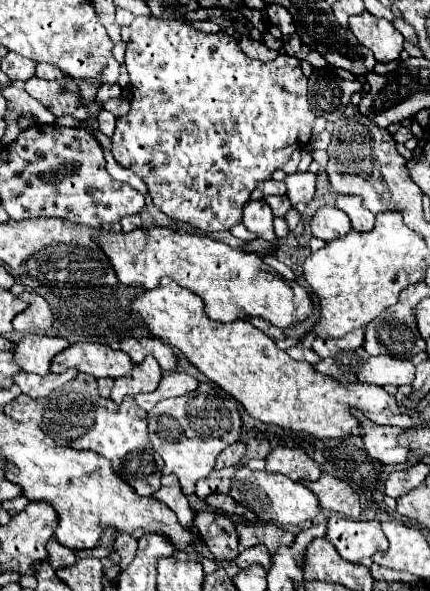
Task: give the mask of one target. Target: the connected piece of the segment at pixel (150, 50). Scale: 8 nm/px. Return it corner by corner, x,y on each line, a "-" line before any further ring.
138,16
130,24
130,42
126,46
126,70
130,74
132,102
130,102
130,112
116,120
116,132
112,136
112,154
118,160
118,164
122,164
124,168
130,168
136,176
144,180
156,208
160,208
166,216
178,222
186,222
204,232
230,230
234,224
238,224
242,220
242,206
250,200
250,192
254,190
254,186
262,180
272,178
272,172
282,168
290,160
292,152
302,150
310,140
310,132
312,132
312,124
316,116
310,112
308,90
306,90
308,80
302,74
300,60
296,56
280,54
274,62
252,60
240,50
236,38
226,34
224,30
218,34
208,34
194,28
186,20
162,22
152,16

